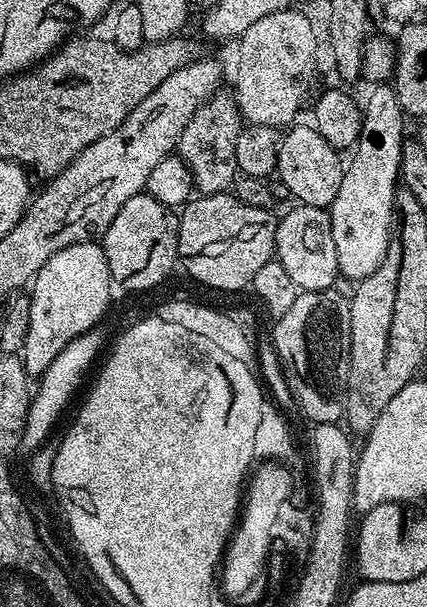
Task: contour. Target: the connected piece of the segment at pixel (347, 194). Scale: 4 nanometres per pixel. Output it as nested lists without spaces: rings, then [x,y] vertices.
[[[377,83],[363,103],[361,136],[341,178],[340,190],[328,208],[339,273],[355,282],[367,278],[383,263],[394,223],[394,198],[399,183],[406,114],[394,89]]]

